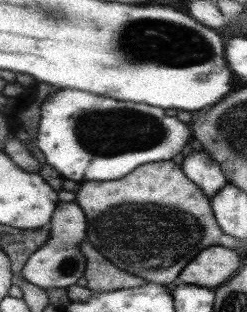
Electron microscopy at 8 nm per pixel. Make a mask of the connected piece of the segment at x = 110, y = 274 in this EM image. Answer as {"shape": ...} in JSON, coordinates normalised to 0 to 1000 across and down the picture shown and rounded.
{"shape":[[[340,769],[324,776],[316,795],[348,827],[336,888],[352,904],[344,920],[364,933],[449,936],[453,929],[494,929],[502,920],[559,920],[599,907],[575,891],[478,865],[364,776]]]}

